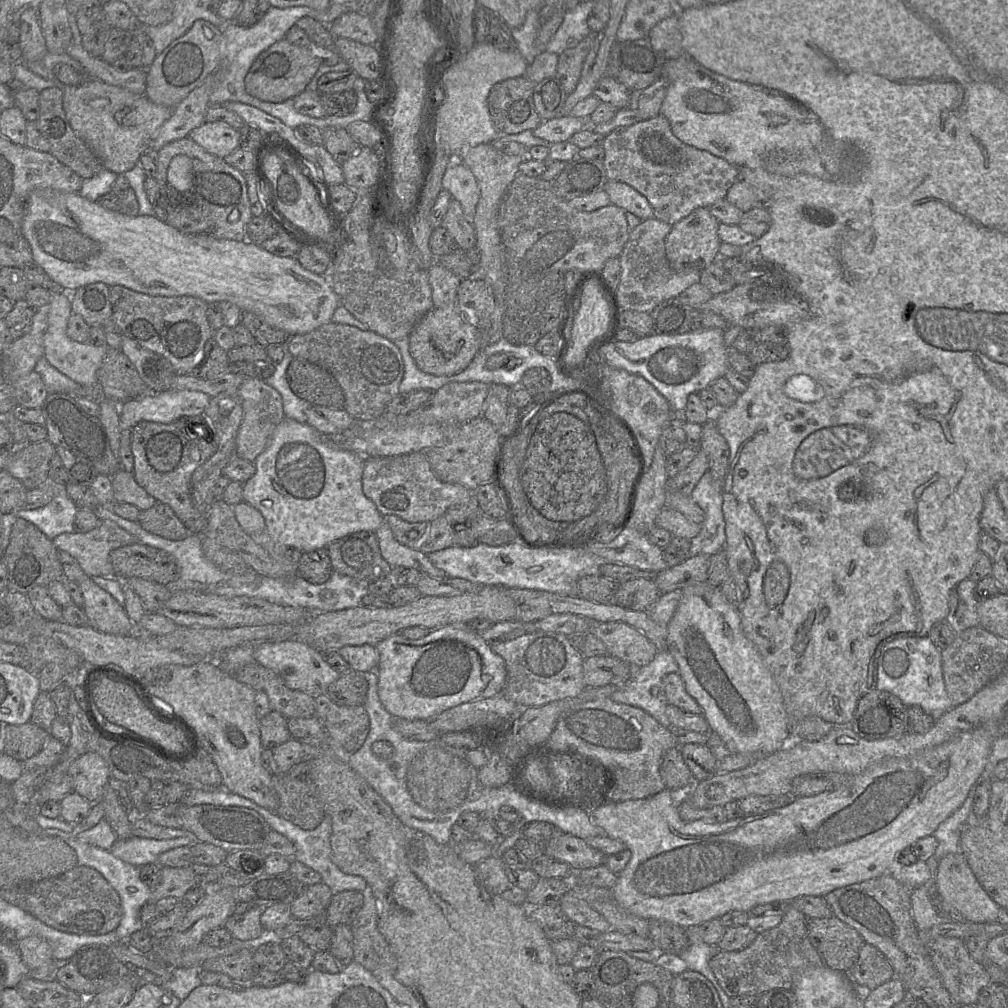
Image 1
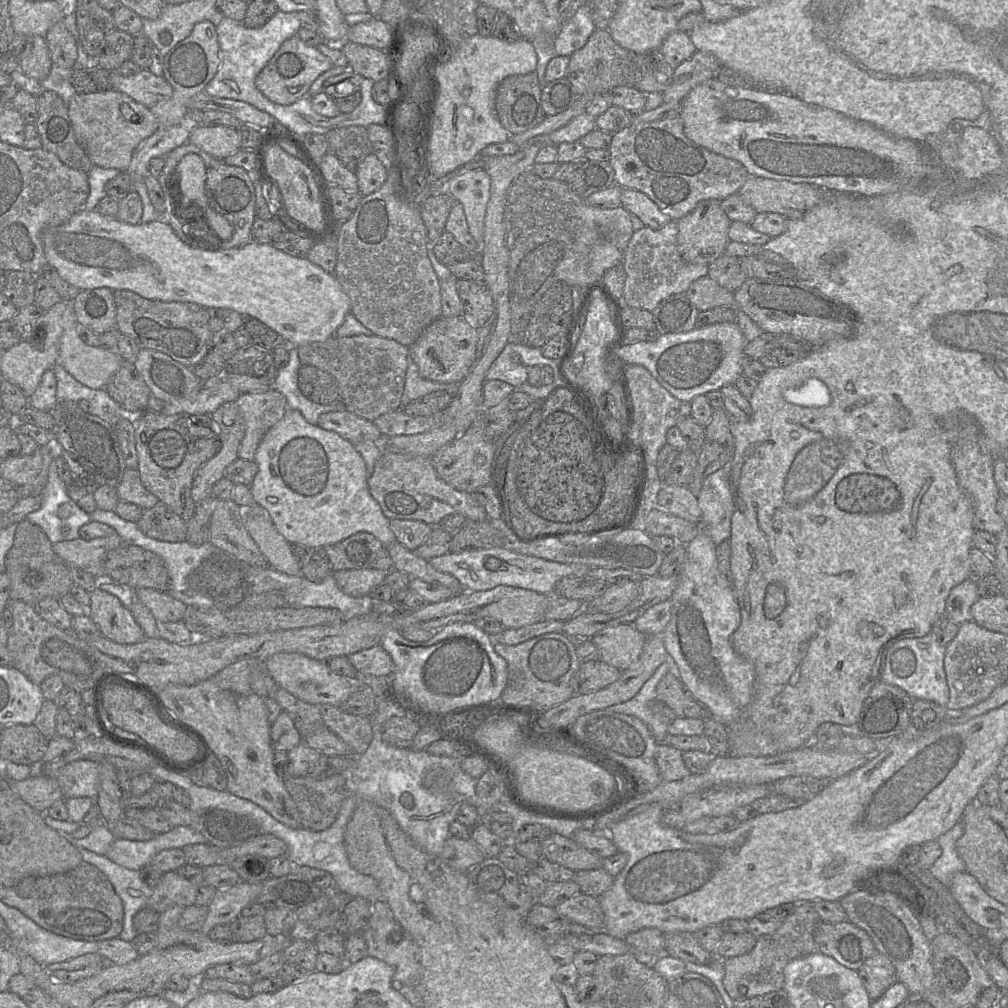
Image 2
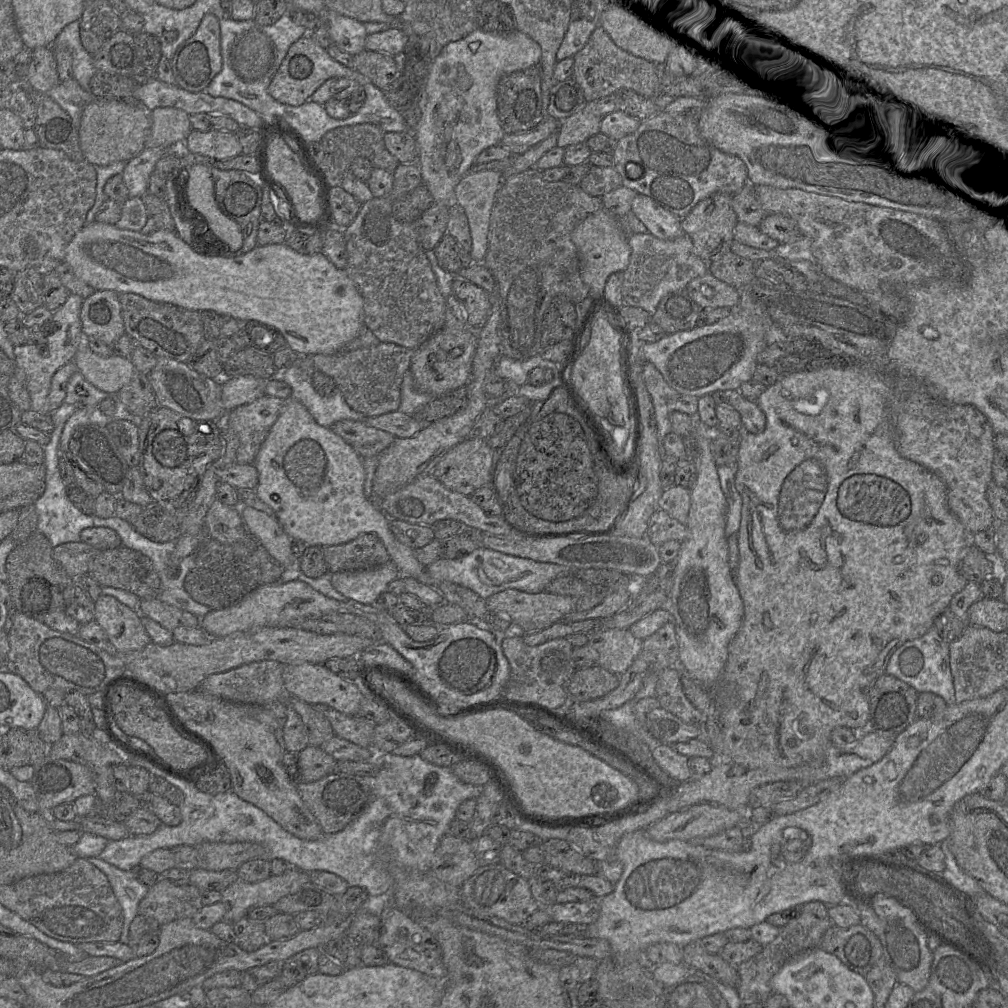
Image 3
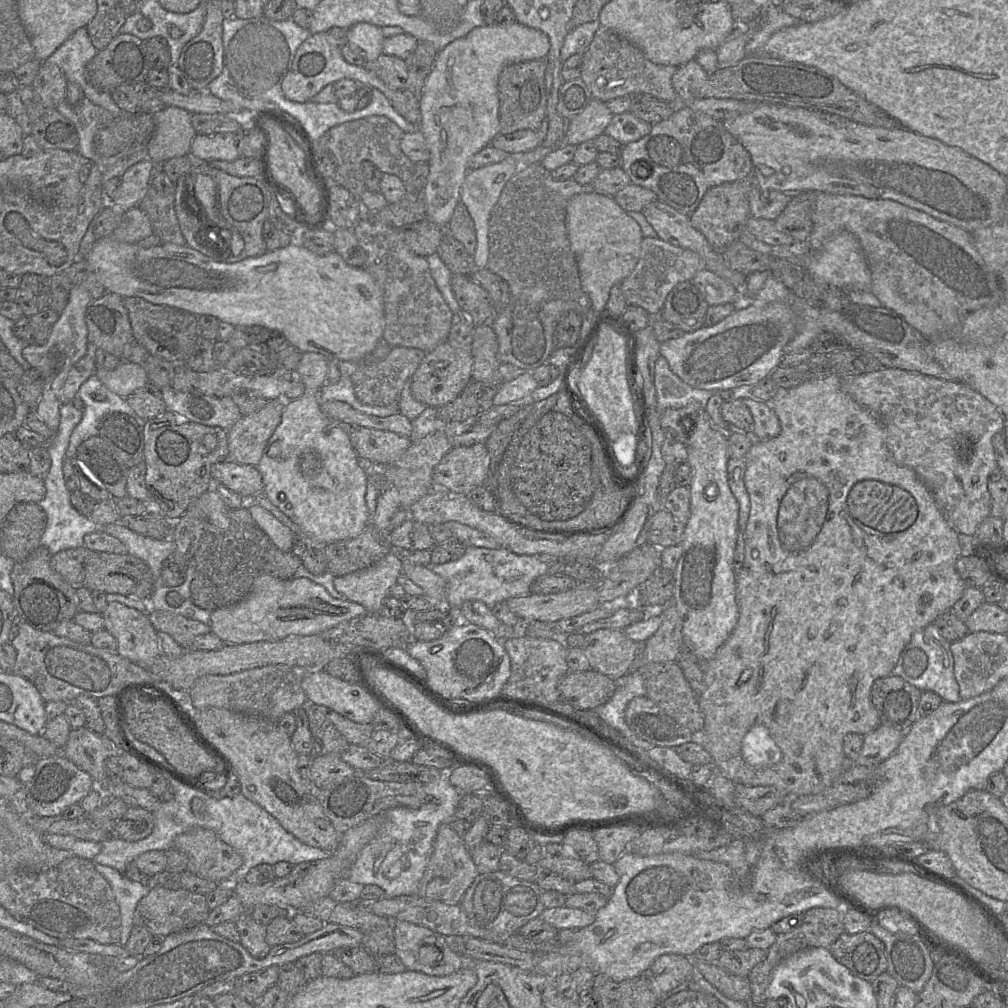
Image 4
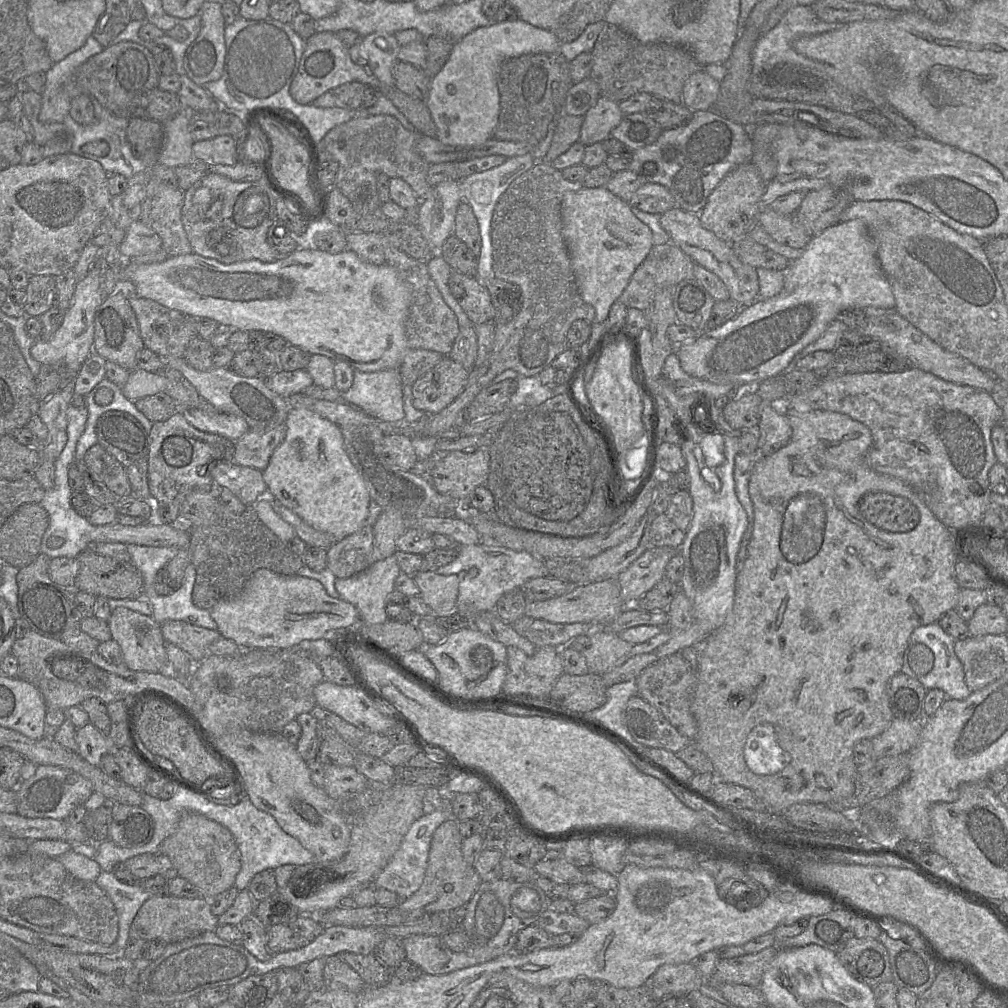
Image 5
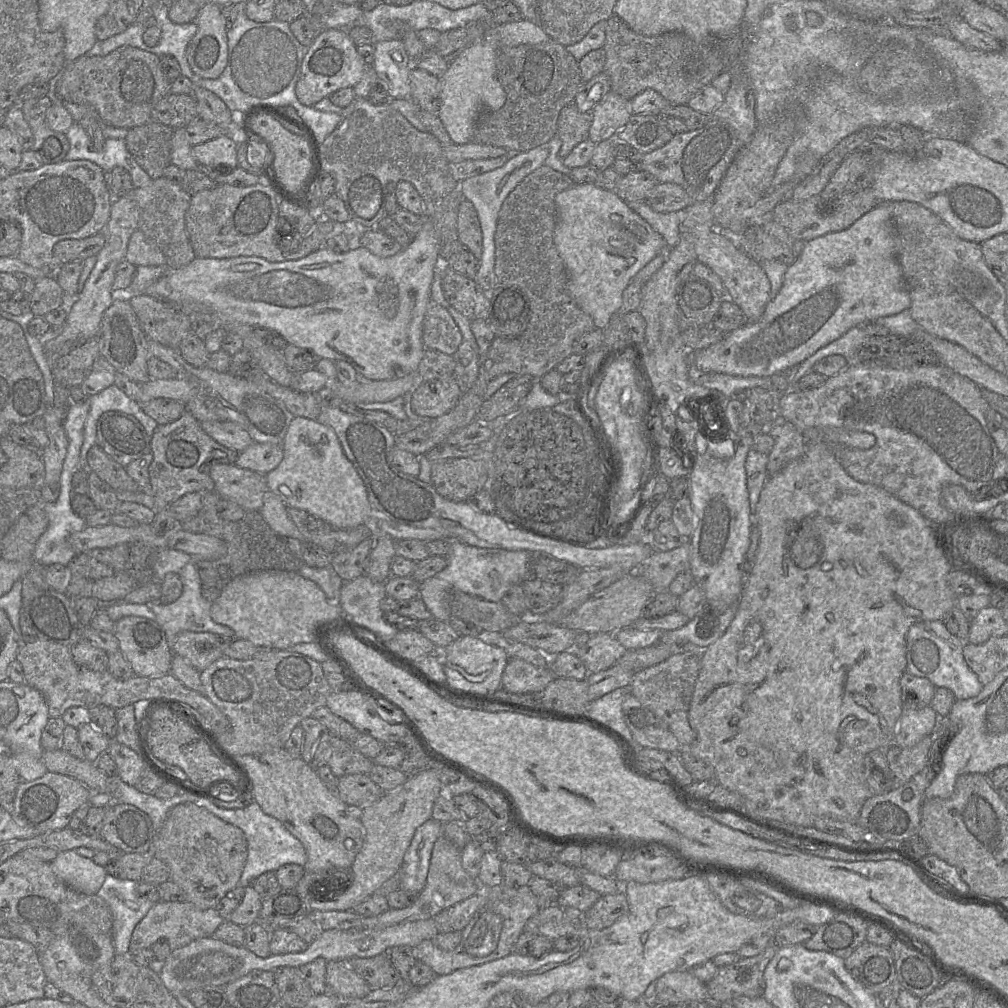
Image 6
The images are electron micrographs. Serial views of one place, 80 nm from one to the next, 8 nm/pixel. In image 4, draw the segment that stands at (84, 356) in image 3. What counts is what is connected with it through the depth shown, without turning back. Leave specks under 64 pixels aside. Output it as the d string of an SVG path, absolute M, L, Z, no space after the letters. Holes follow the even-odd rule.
M121 360L113 370L98 368L95 374L112 392L126 399L137 389L150 384L147 372L138 364Z

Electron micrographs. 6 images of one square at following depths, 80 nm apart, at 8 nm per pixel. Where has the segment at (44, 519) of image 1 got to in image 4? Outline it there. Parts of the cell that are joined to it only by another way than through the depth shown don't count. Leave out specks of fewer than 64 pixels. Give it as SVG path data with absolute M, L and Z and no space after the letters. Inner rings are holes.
M62 403L58 430L47 445L47 450L51 458L51 467L44 477L45 496L38 504L47 515L47 525L41 536L41 545L47 548L52 556L62 550L84 546L84 536L100 529L90 517L87 518L81 515L72 506L70 501L71 491L67 489L63 475L63 462L66 457L70 436L82 417L83 411L76 408L72 403Z

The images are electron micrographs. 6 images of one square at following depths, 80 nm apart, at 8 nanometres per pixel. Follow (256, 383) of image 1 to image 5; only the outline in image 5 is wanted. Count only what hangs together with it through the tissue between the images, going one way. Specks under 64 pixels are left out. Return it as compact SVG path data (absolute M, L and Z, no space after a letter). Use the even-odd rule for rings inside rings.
M286 424L265 432L248 430L234 442L232 462L263 471L269 464L274 450L283 442Z

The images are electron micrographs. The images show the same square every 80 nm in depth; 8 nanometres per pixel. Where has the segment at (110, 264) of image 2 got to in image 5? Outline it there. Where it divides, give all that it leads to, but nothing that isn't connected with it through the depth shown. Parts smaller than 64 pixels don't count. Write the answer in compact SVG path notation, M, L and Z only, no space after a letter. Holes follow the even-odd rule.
M297 249L275 262L252 259L231 264L194 252L145 264L122 259L122 279L132 282L135 296L154 300L194 318L213 319L233 329L279 334L290 345L311 355L320 354L333 361L346 362L361 372L398 369L409 350L406 322L413 301L410 284L395 268L363 261L350 249L336 254L319 249Z

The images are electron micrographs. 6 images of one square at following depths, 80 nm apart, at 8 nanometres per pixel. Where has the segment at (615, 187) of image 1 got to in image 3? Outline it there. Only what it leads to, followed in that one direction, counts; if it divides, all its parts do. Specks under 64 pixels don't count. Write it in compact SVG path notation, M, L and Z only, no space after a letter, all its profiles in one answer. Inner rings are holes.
M637 194L633 199L631 212L646 226L650 234L661 240L674 240L684 234L681 219L646 195Z

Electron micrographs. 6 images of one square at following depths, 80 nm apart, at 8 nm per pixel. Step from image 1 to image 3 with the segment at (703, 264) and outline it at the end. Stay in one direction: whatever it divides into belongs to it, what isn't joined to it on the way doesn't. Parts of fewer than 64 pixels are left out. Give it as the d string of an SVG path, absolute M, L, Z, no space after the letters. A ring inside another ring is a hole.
M714 193L701 200L691 212L681 219L684 234L689 236L696 254L706 263L717 261L730 251L734 240L734 230L738 218L731 204L732 195L727 193Z

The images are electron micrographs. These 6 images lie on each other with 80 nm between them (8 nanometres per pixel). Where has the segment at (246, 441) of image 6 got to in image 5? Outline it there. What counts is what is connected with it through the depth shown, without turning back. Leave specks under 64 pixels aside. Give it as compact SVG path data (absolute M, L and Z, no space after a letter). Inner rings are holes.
M203 399L202 406L181 411L186 420L196 429L223 436L233 442L250 430L246 421L236 415L217 411Z

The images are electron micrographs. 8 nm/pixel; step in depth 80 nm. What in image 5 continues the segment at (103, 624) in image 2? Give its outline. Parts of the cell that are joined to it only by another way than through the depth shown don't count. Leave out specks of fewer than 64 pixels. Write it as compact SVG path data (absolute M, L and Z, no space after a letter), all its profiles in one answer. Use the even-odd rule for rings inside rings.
M117 607L111 611L107 624L112 639L118 643L121 649L124 664L129 669L154 673L168 670L168 659L161 625L152 616L146 616L124 607Z

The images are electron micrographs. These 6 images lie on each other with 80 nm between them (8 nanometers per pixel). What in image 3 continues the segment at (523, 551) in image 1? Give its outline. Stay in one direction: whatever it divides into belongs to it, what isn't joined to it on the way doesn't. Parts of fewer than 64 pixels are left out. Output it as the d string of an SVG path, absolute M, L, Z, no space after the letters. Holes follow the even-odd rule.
M480 547L458 559L440 557L427 566L426 570L437 583L448 581L458 584L472 590L482 599L506 589L516 589L530 594L540 593L545 591L546 587L554 579L574 574L570 569L561 565L537 562L504 554L486 547Z

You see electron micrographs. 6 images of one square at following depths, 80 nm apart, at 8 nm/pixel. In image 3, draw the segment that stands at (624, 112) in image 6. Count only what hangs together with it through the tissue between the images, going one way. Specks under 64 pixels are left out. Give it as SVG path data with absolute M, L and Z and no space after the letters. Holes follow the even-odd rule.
M586 103L579 112L560 120L557 146L566 148L569 145L586 142L588 138L601 132L602 117L594 113L593 103Z

